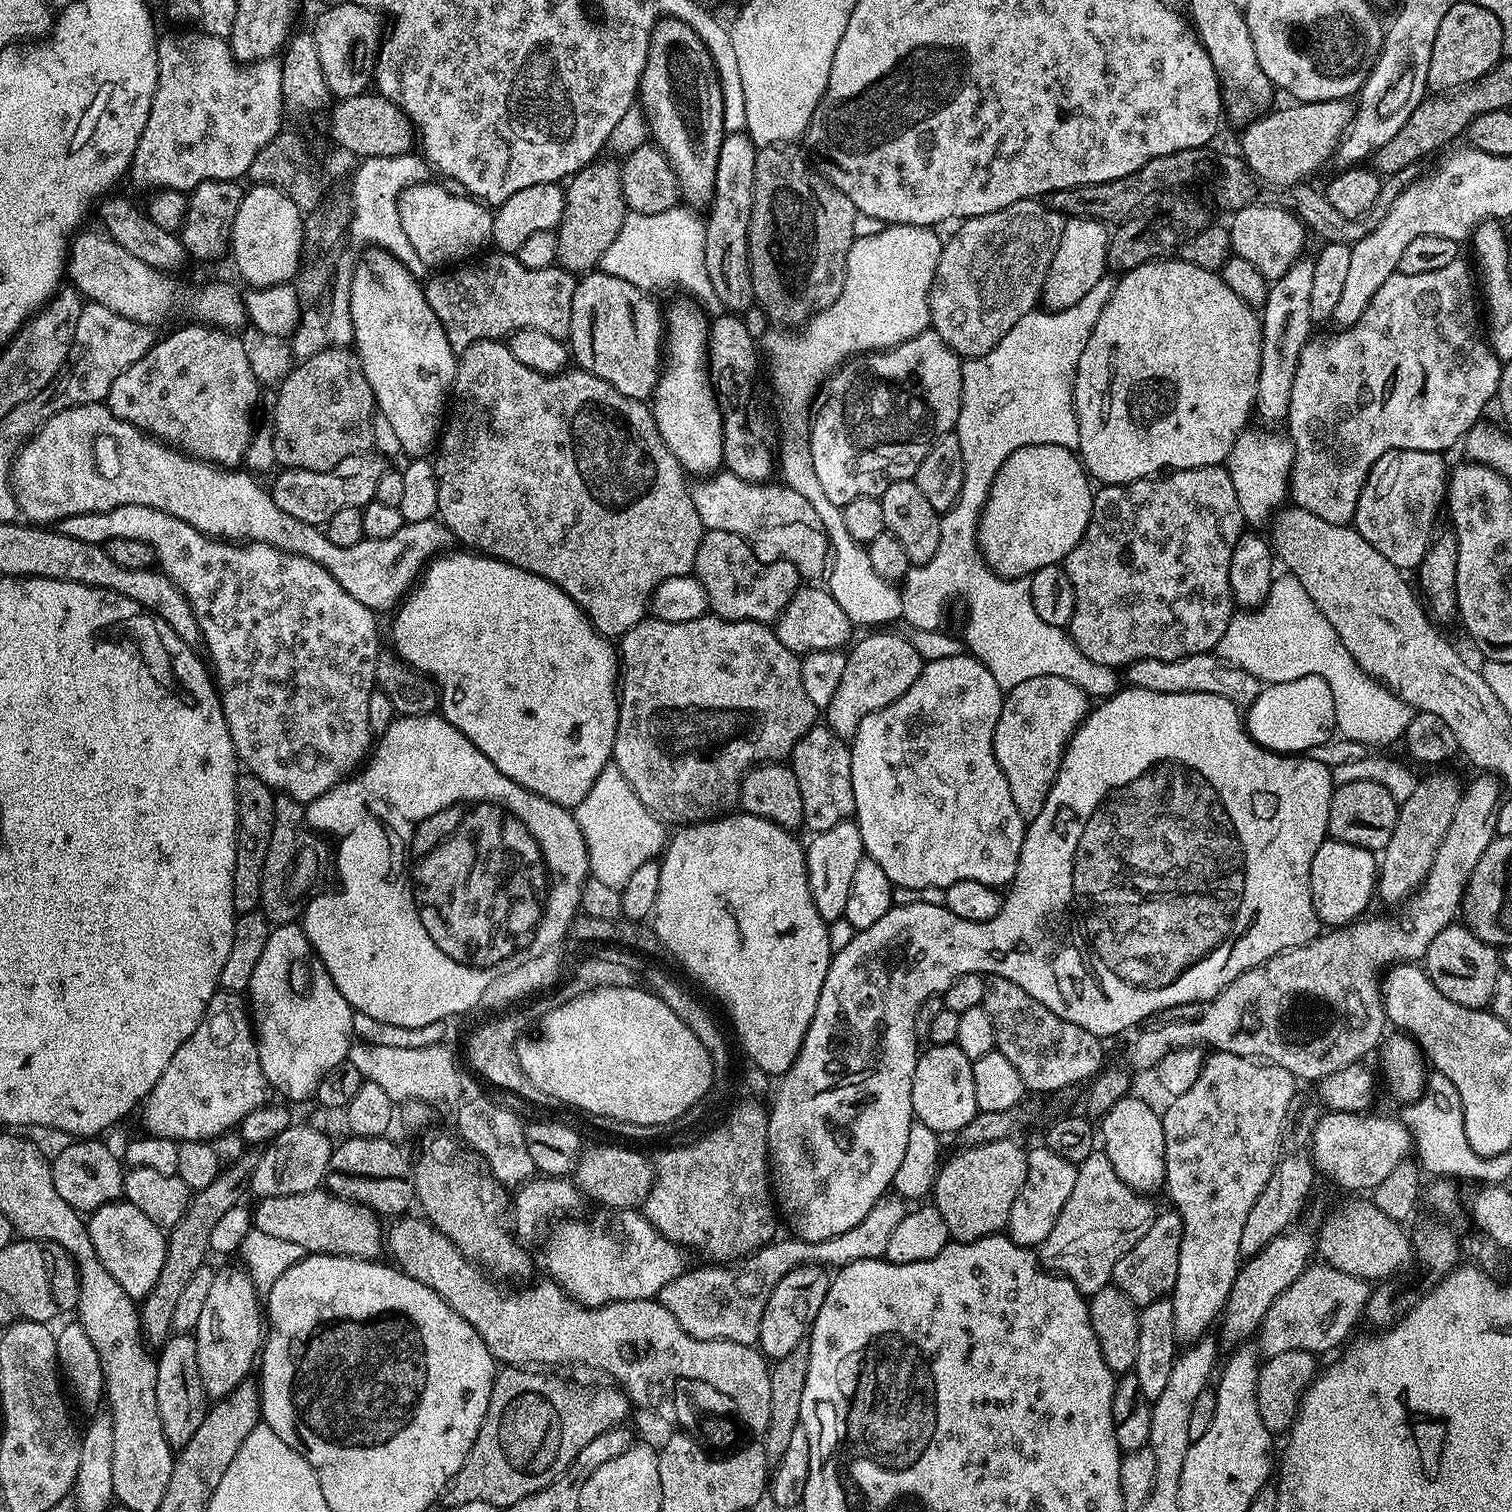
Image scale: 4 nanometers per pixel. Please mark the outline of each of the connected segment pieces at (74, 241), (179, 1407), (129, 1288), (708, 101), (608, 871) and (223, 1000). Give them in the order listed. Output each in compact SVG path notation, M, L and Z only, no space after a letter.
M77 231L71 237L66 265L67 279L75 285L81 297L139 324L157 326L162 323L176 308L176 284L168 277L171 275L152 268L142 262L142 258L134 258L130 250L118 246L118 242L111 240L103 231L84 231Z
M169 1335L168 1339L159 1345L155 1362L156 1389L158 1390L158 1418L162 1418L162 1434L166 1434L166 1442L173 1450L179 1450L187 1446L190 1438L194 1438L194 1430L198 1430L198 1426L202 1426L202 1418L210 1407L210 1397L204 1393L202 1378L198 1374L198 1346L196 1345L195 1335Z
M123 1198L98 1206L87 1217L86 1223L102 1266L114 1274L118 1286L126 1290L128 1297L143 1302L150 1290L154 1290L158 1274L162 1274L162 1262L166 1262L168 1237L165 1229Z
M657 19L640 78L638 103L647 116L651 139L664 151L676 172L681 201L693 210L707 209L712 202L718 154L726 135L724 98L711 54L686 22Z
M608 763L602 774L598 774L586 798L576 805L574 815L586 838L591 875L608 888L623 888L626 878L642 862L659 857L666 847L665 825L634 794L630 782L622 778L622 770L614 763Z
M218 990L211 998L206 1006L206 1014L202 1018L202 1022L198 1026L198 1030L194 1030L194 1034L190 1034L190 1038L186 1038L186 1042L182 1042L182 1046L178 1046L178 1054L174 1054L174 1058L170 1058L170 1066L166 1066L166 1070L162 1070L162 1078L158 1078L158 1082L154 1086L154 1090L150 1090L150 1094L142 1101L142 1112L144 1108L144 1124L147 1135L164 1136L167 1140L207 1140L209 1142L218 1136L224 1135L225 1132L233 1131L239 1125L242 1118L246 1118L246 1114L250 1114L250 1110L261 1108L264 1104L269 1103L270 1087L268 1080L263 1074L262 1064L259 1062L259 1050L257 1048L257 1037L254 1035L254 1024L250 1019L249 1009L246 1007L246 1000L239 992L226 992Z

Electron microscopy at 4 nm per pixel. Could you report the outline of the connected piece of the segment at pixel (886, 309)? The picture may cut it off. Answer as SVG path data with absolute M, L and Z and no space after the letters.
M889 224L877 227L877 232L857 235L850 250L846 254L844 267L844 285L842 292L829 308L817 312L799 330L772 330L764 336L762 348L768 351L766 364L772 367L772 388L780 399L780 428L782 430L782 444L778 448L778 472L781 472L783 483L790 490L798 490L810 506L814 506L814 514L822 522L828 535L830 549L830 567L826 572L826 587L828 592L842 606L852 620L853 625L872 624L868 626L884 626L890 620L899 621L902 617L902 598L900 588L891 580L884 580L878 570L874 570L870 562L870 554L865 545L858 543L846 531L840 513L841 505L830 502L826 494L822 494L822 485L818 482L818 474L814 474L814 462L810 458L810 421L816 402L816 393L824 385L830 373L834 372L845 360L851 360L865 352L878 352L886 348L893 348L918 334L929 331L932 319L928 295L932 289L932 282L936 278L936 267L940 261L942 236L935 227L914 226L913 224Z

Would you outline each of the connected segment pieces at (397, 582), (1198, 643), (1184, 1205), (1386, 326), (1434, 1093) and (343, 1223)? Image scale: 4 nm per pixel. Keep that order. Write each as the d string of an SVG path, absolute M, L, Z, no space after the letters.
M107 403L99 404L75 404L72 408L63 408L60 412L56 412L52 417L44 423L41 428L37 428L36 433L31 438L24 441L23 448L16 454L16 459L12 462L12 492L16 496L16 507L19 515L25 521L31 522L36 526L50 526L55 522L65 520L74 514L90 514L91 512L105 512L111 508L118 506L126 506L127 504L137 504L138 506L154 506L154 510L162 510L166 514L170 514L174 518L182 518L182 522L186 522L190 526L194 526L194 530L198 530L207 536L223 538L229 542L263 542L274 546L283 552L296 552L300 556L310 558L314 562L321 564L330 574L334 574L334 578L338 578L338 584L342 586L342 590L346 590L346 594L353 595L358 598L358 602L362 602L362 606L372 609L373 612L383 613L383 608L393 609L405 599L406 593L417 583L418 577L421 575L422 569L437 554L443 553L449 547L448 543L453 543L454 537L444 523L439 519L433 518L423 520L422 522L414 522L413 524L405 523L398 530L398 534L390 534L390 538L374 538L373 540L360 540L354 546L334 546L334 542L330 542L330 538L326 538L323 531L315 524L307 524L298 518L294 518L290 514L286 514L282 510L278 510L278 506L272 501L271 491L267 487L264 488L259 484L257 477L251 471L236 472L240 470L229 470L227 467L219 464L212 464L209 460L198 460L195 456L167 443L161 442L151 434L145 434L123 416L116 416L108 409Z
M1211 464L1205 468L1181 468L1157 475L1155 478L1135 480L1129 484L1103 485L1093 495L1092 517L1086 526L1086 534L1082 534L1078 546L1074 546L1074 550L1070 550L1070 554L1062 562L1076 595L1074 614L1068 623L1067 631L1078 650L1082 650L1086 658L1114 669L1132 664L1135 660L1177 660L1190 654L1215 650L1222 634L1226 634L1226 626L1234 615L1234 601L1230 590L1230 558L1245 528L1244 515L1238 506L1238 494L1234 494L1234 482L1230 482L1227 467L1219 464Z
M1213 1051L1211 1055L1200 1068L1198 1082L1194 1082L1186 1094L1178 1097L1180 1128L1168 1126L1164 1130L1166 1174L1163 1187L1168 1188L1171 1207L1182 1218L1184 1227L1178 1250L1178 1274L1170 1293L1176 1335L1184 1342L1201 1339L1215 1318L1217 1321L1228 1301L1242 1263L1242 1226L1246 1226L1246 1214L1250 1214L1250 1206L1254 1206L1258 1194L1262 1194L1262 1186L1270 1182L1278 1149L1286 1132L1288 1107L1298 1087L1296 1077L1277 1064L1257 1062L1229 1052Z
M1457 258L1454 262L1450 262L1450 266L1442 266L1442 270L1430 270L1426 274L1402 274L1400 271L1396 271L1390 278L1386 278L1386 282L1382 282L1382 287L1379 288L1378 294L1374 294L1374 298L1370 300L1370 306L1362 314L1362 318L1357 324L1352 324L1348 328L1340 328L1336 330L1333 336L1320 336L1320 334L1313 335L1309 340L1308 345L1304 347L1302 354L1300 355L1300 362L1296 367L1296 374L1294 376L1294 386L1290 390L1290 406L1288 407L1288 418L1286 421L1287 435L1290 437L1292 444L1296 448L1294 454L1294 462L1292 463L1292 479L1290 481L1290 496L1293 501L1299 507L1310 510L1310 514L1318 514L1318 518L1326 518L1326 522L1334 522L1335 524L1347 524L1351 525L1356 519L1356 507L1358 506L1358 494L1362 490L1362 486L1372 476L1372 468L1378 462L1378 458L1382 458L1382 454L1386 454L1390 450L1395 448L1401 448L1402 450L1426 450L1427 452L1439 452L1441 454L1447 453L1447 448L1452 448L1461 443L1464 437L1467 436L1470 429L1476 424L1481 423L1482 417L1480 416L1484 412L1484 407L1488 403L1497 399L1500 391L1500 373L1502 371L1502 362L1497 358L1493 352L1492 347L1488 345L1486 339L1485 329L1482 327L1482 312L1478 307L1478 288L1474 283L1474 272L1471 267L1468 268L1463 264L1463 259Z
M1432 1086L1425 1087L1423 1094L1412 1101L1410 1104L1403 1105L1399 1109L1398 1118L1408 1128L1414 1143L1415 1155L1418 1154L1420 1162L1419 1167L1425 1172L1433 1172L1436 1178L1457 1178L1461 1176L1464 1180L1480 1180L1476 1182L1487 1182L1488 1184L1500 1184L1496 1176L1500 1176L1500 1164L1494 1163L1492 1158L1480 1156L1470 1146L1470 1142L1466 1142L1466 1126L1464 1125L1464 1111L1462 1110L1462 1102L1458 1098L1458 1094L1451 1090L1439 1092Z
M319 1188L307 1191L306 1194L264 1196L256 1204L252 1208L252 1222L255 1231L270 1234L270 1238L282 1238L282 1242L290 1242L294 1246L298 1246L301 1253L376 1260L379 1257L379 1252L385 1251L386 1232L382 1224L380 1228L379 1222L381 1223L381 1221L377 1215L371 1209L335 1196L327 1189Z

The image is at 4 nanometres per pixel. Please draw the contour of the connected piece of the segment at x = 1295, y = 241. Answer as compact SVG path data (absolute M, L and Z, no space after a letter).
M1248 204L1235 209L1232 224L1227 225L1228 237L1232 239L1232 252L1246 258L1246 262L1262 270L1267 280L1282 278L1294 261L1301 259L1304 252L1306 225L1295 211L1287 212L1276 204Z

